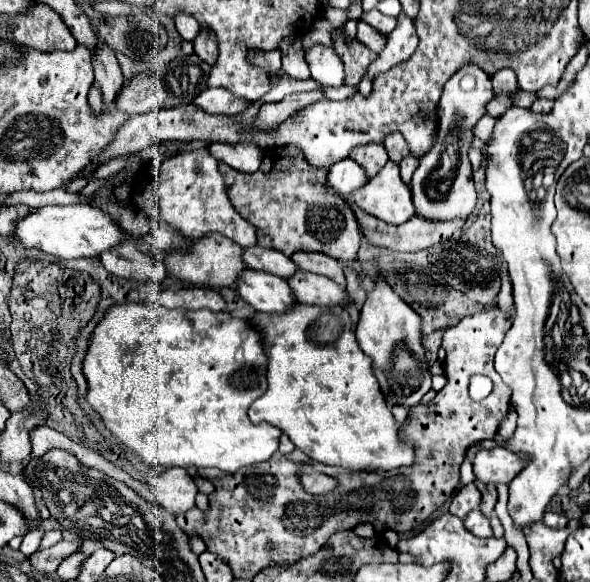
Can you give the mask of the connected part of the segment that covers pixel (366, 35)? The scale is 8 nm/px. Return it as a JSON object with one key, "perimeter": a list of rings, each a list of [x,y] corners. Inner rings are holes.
{"perimeter":[[[359,20],[359,24],[357,24],[357,40],[379,54],[385,48],[387,36],[381,34],[379,30],[375,30],[373,26],[369,26],[367,22]]]}

